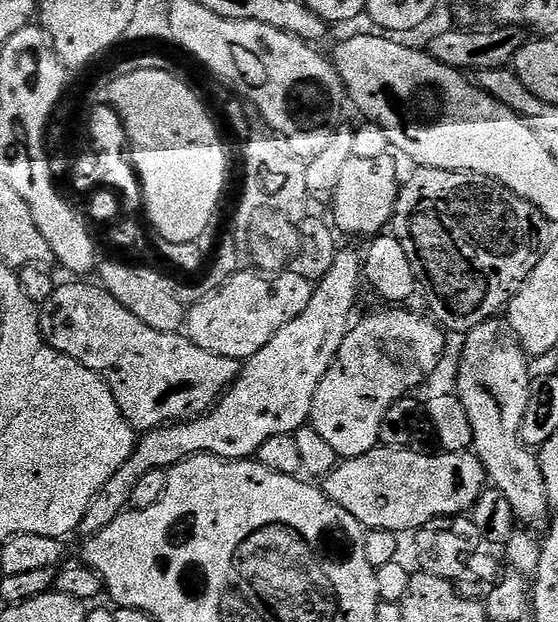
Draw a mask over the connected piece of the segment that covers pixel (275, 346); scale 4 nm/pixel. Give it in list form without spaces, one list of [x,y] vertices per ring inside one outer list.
[[[341,246],[330,273],[313,286],[310,305],[246,360],[239,377],[208,414],[186,423],[155,427],[139,436],[126,465],[122,465],[122,469],[102,485],[98,497],[90,501],[90,509],[86,509],[78,528],[79,534],[87,537],[102,533],[114,517],[129,510],[130,493],[134,493],[136,483],[150,473],[150,469],[171,469],[192,455],[216,455],[220,459],[248,461],[258,449],[262,449],[262,444],[270,441],[270,437],[295,435],[299,427],[311,420],[318,381],[326,377],[326,369],[330,369],[342,341],[348,336],[348,329],[354,322],[352,310],[356,307],[363,279],[363,254],[352,247]]]

